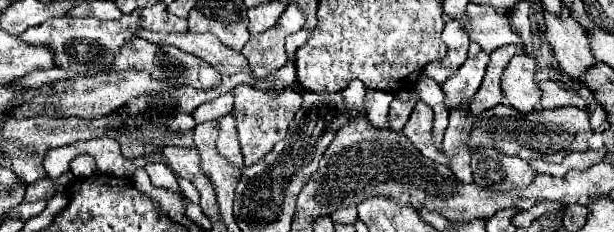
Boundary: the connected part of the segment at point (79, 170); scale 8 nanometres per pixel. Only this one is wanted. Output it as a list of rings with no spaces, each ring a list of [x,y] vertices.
[[[78,155],[70,161],[70,171],[76,177],[92,177],[96,173],[96,163],[90,155]]]

